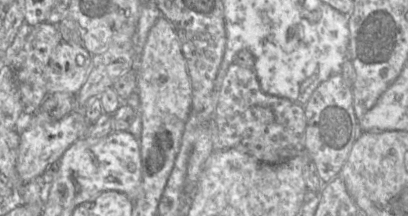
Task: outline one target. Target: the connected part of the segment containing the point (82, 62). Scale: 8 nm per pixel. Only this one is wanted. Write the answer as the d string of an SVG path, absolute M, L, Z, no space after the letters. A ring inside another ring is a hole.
M61 41L52 53L47 67L47 94L77 94L87 79L92 57L85 47Z

